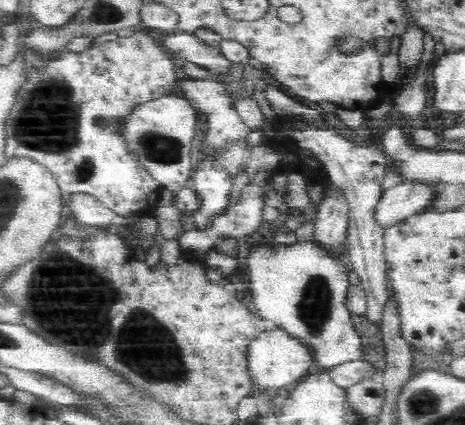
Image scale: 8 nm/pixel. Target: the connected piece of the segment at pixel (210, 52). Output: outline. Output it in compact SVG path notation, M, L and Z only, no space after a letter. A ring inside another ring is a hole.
M175 32L166 34L164 41L168 43L168 50L174 55L186 58L193 62L195 66L200 66L208 70L212 78L223 78L229 75L232 68L232 61L228 60L221 49L216 46L210 46L201 40L198 40L193 34ZM172 36L172 38L166 38Z

